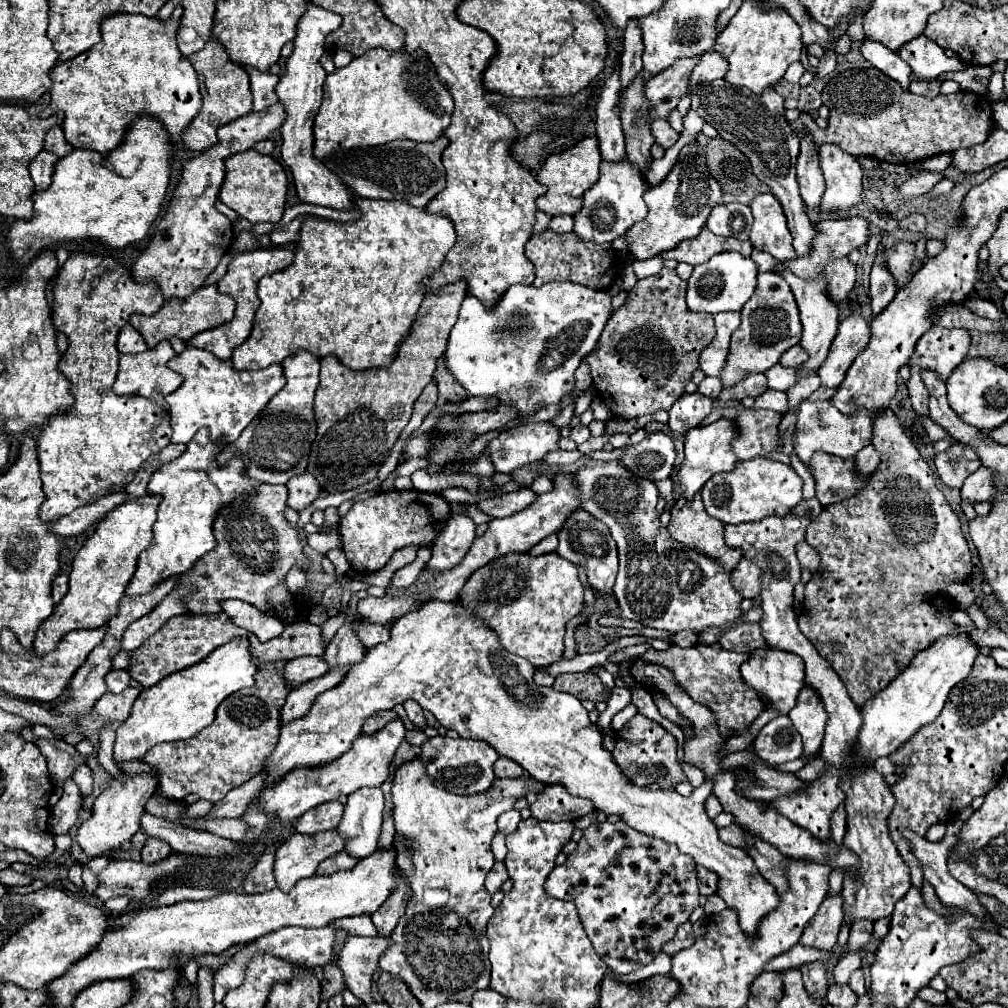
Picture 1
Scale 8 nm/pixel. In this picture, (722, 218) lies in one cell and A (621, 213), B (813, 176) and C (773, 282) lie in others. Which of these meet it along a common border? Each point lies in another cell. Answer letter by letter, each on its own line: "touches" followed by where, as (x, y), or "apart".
A: apart
B: apart
C: apart

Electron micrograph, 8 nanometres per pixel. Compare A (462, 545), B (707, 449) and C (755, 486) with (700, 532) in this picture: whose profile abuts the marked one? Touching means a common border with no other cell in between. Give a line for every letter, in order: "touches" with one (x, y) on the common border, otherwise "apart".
A: apart
B: touches (689, 501)
C: touches (708, 513)

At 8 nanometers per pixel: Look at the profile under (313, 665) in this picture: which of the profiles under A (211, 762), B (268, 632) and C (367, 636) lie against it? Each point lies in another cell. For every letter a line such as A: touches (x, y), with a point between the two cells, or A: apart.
A: touches (286, 679)
B: apart
C: apart

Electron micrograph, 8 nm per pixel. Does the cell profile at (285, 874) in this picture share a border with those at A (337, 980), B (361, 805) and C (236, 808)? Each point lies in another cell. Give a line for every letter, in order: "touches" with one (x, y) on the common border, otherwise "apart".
A: apart
B: touches (341, 839)
C: apart

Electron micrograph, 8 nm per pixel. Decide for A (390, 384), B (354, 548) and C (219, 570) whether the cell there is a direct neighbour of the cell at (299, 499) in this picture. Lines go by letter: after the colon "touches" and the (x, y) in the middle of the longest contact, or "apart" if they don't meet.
A: touches (316, 479)
B: apart
C: touches (288, 495)

